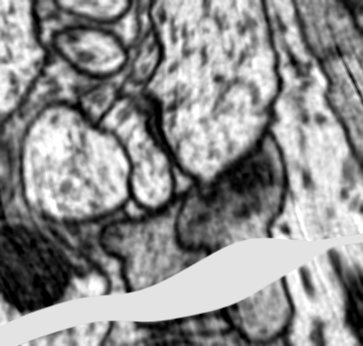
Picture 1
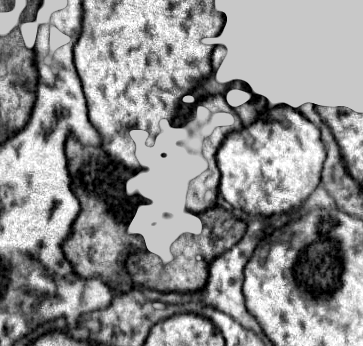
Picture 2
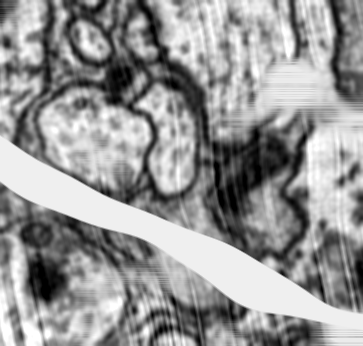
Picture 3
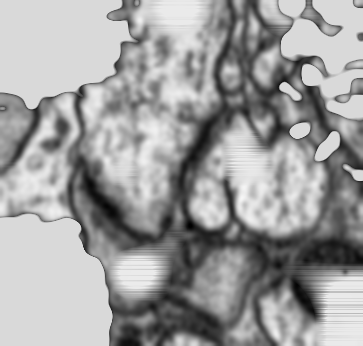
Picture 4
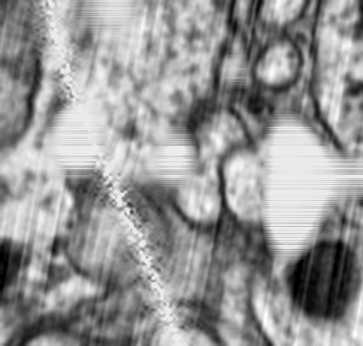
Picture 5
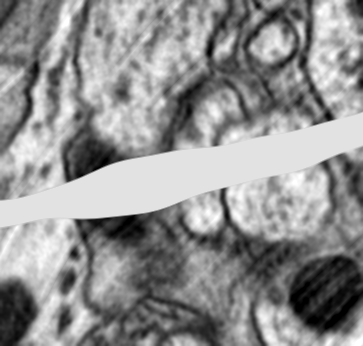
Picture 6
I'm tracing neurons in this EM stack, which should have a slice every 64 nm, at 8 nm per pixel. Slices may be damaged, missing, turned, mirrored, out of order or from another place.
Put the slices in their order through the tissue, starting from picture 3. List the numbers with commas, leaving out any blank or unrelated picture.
3, 2, 5, 6, 1, 4

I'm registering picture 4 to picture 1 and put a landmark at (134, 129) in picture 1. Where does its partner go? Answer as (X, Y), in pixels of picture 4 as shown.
(220, 141)

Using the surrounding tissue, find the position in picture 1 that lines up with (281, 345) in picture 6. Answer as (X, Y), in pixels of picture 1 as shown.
(89, 338)

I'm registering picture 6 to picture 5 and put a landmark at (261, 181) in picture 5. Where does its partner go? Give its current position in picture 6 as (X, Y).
(263, 192)

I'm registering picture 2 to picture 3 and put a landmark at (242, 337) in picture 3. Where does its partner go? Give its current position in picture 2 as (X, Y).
(110, 308)

